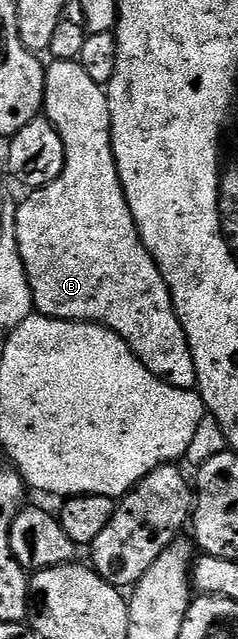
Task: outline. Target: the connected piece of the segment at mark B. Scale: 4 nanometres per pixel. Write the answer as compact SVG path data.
M51 60L46 65L46 69L43 112L45 113L45 119L57 130L57 134L61 134L61 142L65 146L65 166L63 167L63 173L53 183L46 184L44 188L34 189L28 195L31 197L18 205L17 242L20 244L20 256L24 263L25 274L28 276L29 286L32 288L34 311L40 316L48 316L54 320L81 320L103 324L109 330L116 332L133 350L135 357L157 378L161 378L166 384L171 384L175 388L194 389L196 387L197 370L195 369L187 335L175 313L171 295L165 286L165 278L161 278L157 262L149 254L145 242L139 236L139 227L135 225L135 219L129 210L123 187L119 181L115 155L111 149L111 115L109 114L109 102L104 85L93 82L93 78L89 78L89 74L85 74L85 70L79 65L78 60Z

